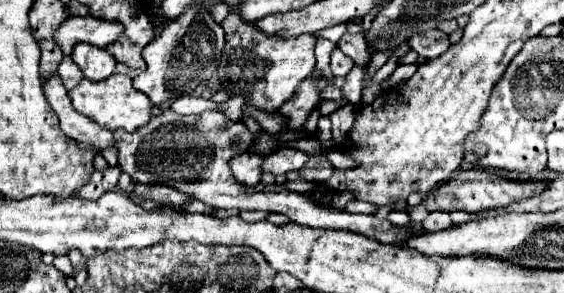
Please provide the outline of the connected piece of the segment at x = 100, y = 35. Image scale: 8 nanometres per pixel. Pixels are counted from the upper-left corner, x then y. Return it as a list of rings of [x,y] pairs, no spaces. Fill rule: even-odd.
[[[68,17],[56,31],[54,39],[60,45],[64,55],[72,55],[72,47],[80,41],[86,41],[96,47],[106,47],[124,33],[120,23],[102,21],[96,17]]]

